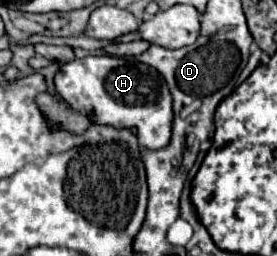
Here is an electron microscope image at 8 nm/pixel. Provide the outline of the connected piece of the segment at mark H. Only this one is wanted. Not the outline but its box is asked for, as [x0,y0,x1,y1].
[54,55,172,149]

